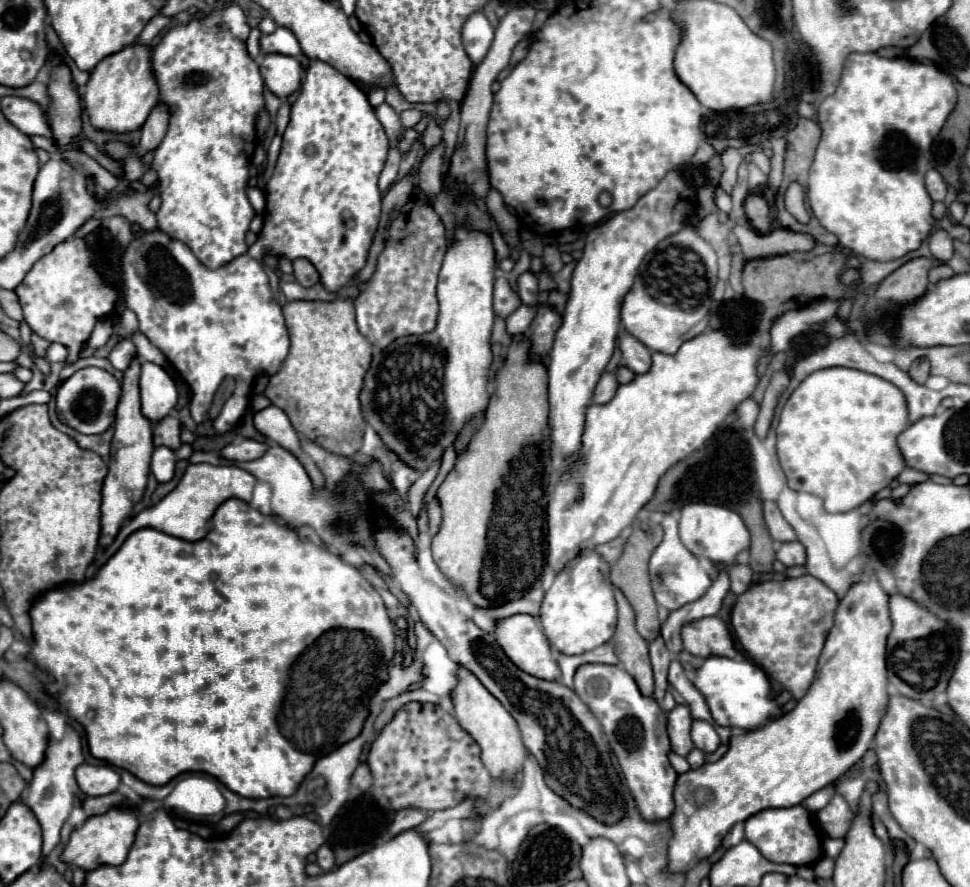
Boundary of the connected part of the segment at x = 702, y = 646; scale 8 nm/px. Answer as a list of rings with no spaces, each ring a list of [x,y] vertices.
[[[701,617],[689,621],[681,627],[683,649],[695,657],[735,657],[737,649],[733,645],[731,633],[723,619],[719,617]]]

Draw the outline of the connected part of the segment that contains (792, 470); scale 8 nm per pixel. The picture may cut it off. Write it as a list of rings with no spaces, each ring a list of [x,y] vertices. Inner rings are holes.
[[[829,367],[803,379],[787,399],[775,429],[777,457],[791,489],[821,497],[827,513],[845,513],[869,501],[871,495],[879,493],[903,471],[905,461],[897,449],[897,435],[909,425],[905,397],[893,383],[885,383],[885,379],[857,369]]]

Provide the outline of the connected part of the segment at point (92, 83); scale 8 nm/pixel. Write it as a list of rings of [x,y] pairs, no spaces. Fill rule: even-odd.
[[[129,45],[123,51],[105,57],[93,71],[83,95],[89,121],[99,131],[129,133],[143,127],[145,119],[157,105],[157,83],[151,75],[149,49],[145,45]]]

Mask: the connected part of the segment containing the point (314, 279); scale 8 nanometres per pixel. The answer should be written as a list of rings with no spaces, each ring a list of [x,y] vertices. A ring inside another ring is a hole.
[[[295,259],[293,261],[293,275],[303,287],[313,287],[319,283],[319,273],[307,259]]]

